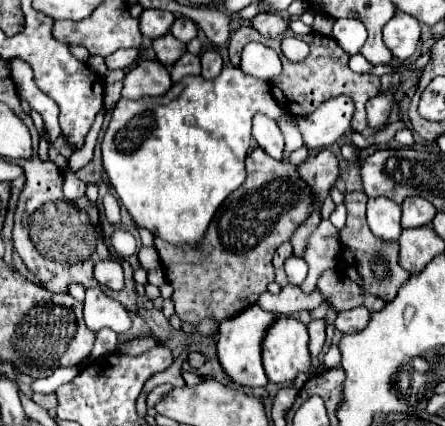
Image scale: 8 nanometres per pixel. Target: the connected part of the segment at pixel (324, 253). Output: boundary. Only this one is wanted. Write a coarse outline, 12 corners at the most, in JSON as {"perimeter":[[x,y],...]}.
{"perimeter":[[321,220],[311,232],[303,258],[309,276],[305,294],[315,290],[321,272],[335,266],[339,248],[333,224]]}

